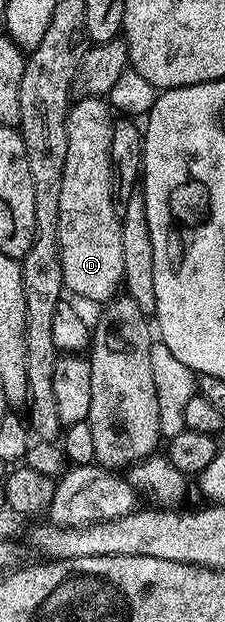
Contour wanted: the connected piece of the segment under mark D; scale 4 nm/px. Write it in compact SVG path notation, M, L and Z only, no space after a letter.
M105 98L80 99L71 106L66 116L68 133L68 157L64 157L64 173L60 181L60 221L58 222L58 244L62 258L62 286L67 292L91 299L97 305L105 305L119 294L124 277L124 248L120 242L122 221L112 201L112 129L115 116Z

